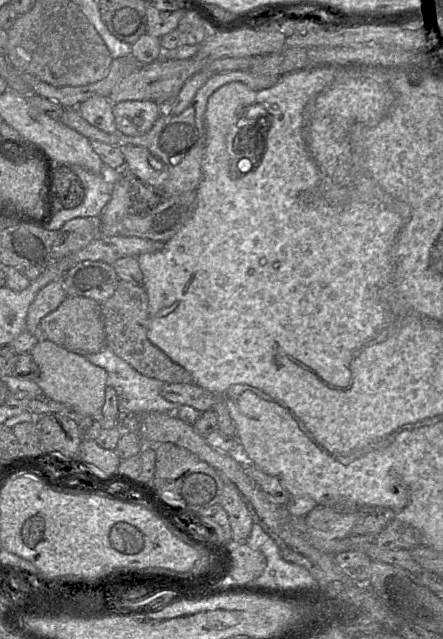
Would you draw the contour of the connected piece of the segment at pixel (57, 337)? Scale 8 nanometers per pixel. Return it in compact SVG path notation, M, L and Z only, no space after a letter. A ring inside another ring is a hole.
M67 296L52 312L44 316L33 334L38 341L50 340L64 349L85 356L105 347L104 324L100 304L82 296Z

